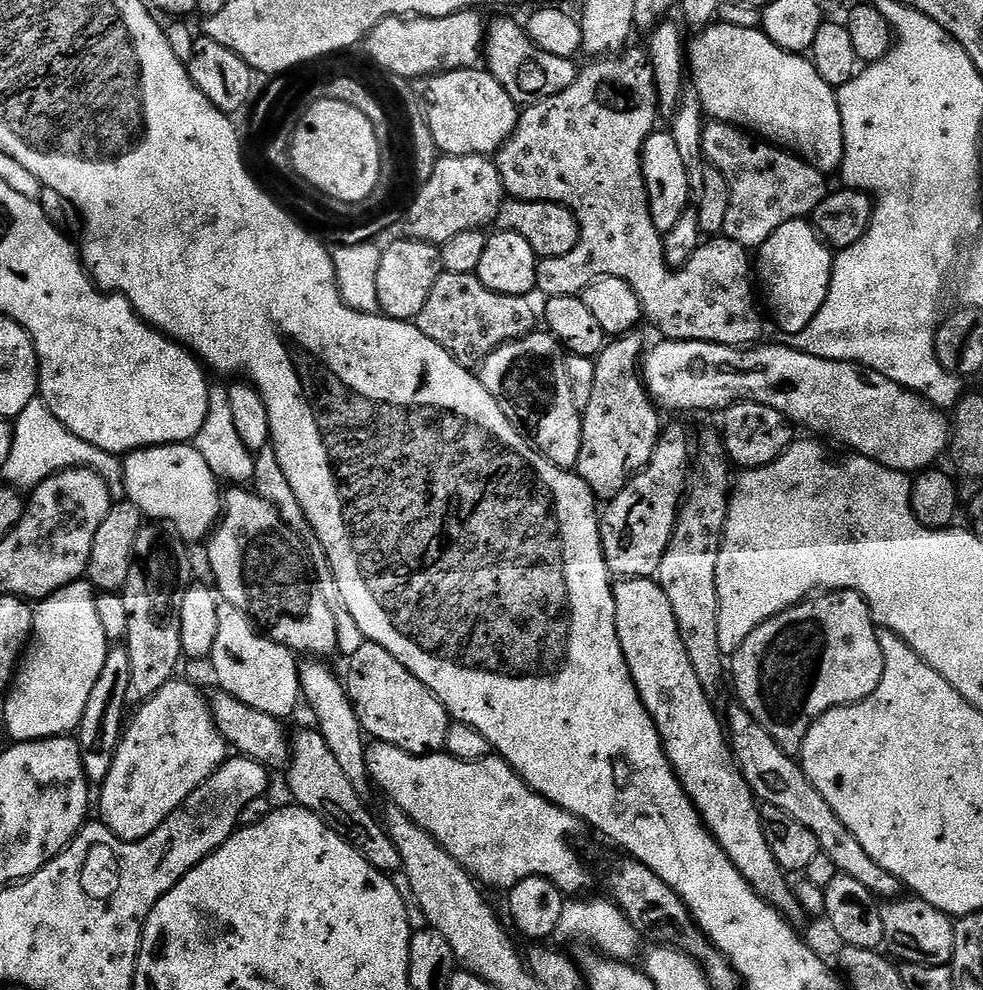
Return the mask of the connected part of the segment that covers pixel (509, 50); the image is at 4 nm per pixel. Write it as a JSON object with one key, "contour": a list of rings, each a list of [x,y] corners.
{"contour":[[[496,20],[493,24],[491,21],[487,25],[482,56],[486,61],[486,71],[504,87],[510,98],[514,98],[517,106],[537,104],[539,100],[562,94],[562,90],[575,82],[578,75],[577,65],[572,60],[554,58],[554,54],[546,54],[534,46],[525,25],[515,24],[512,20]]]}

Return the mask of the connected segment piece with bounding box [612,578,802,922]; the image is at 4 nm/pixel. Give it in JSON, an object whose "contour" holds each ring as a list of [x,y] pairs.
{"contour":[[[652,578],[617,579],[612,593],[616,603],[616,633],[618,642],[622,646],[622,654],[628,663],[640,701],[646,706],[650,718],[656,723],[666,758],[672,769],[676,771],[676,777],[684,787],[685,794],[691,798],[692,805],[700,811],[705,828],[722,846],[730,862],[734,862],[738,874],[742,874],[742,878],[746,878],[746,882],[750,882],[752,889],[770,906],[784,913],[789,920],[799,921],[798,918],[801,919],[802,913],[793,885],[791,883],[788,885],[789,877],[784,869],[778,866],[770,846],[766,846],[766,834],[762,834],[758,801],[752,794],[752,787],[746,782],[740,767],[735,762],[721,713],[719,716],[715,706],[712,705],[713,697],[704,689],[702,682],[698,682],[698,674],[694,674],[690,654],[686,654],[686,646],[682,646],[682,634],[674,618],[674,606],[670,606],[670,598],[666,598],[659,583]]]}

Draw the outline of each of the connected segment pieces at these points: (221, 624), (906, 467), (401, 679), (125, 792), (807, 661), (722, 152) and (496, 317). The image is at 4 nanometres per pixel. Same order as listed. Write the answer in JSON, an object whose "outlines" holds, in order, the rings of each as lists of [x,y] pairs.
{"outlines":[[[[221,603],[218,610],[218,634],[214,637],[211,664],[223,691],[234,694],[246,706],[254,706],[254,710],[262,710],[262,714],[288,718],[296,707],[301,707],[297,653],[261,634],[246,613],[229,604]]],[[[661,339],[660,344],[656,344],[647,349],[642,357],[642,375],[644,377],[644,387],[648,389],[649,396],[661,409],[669,408],[672,412],[712,412],[723,410],[742,400],[753,400],[762,406],[770,406],[774,410],[778,410],[778,414],[782,414],[786,419],[792,421],[793,425],[809,428],[812,432],[821,432],[824,436],[829,436],[832,440],[837,440],[840,444],[845,444],[848,450],[855,455],[865,456],[874,462],[878,462],[882,466],[886,466],[890,470],[898,470],[905,474],[915,474],[925,471],[937,463],[936,459],[940,455],[947,453],[950,448],[950,420],[943,416],[934,405],[925,397],[920,396],[917,392],[911,392],[909,388],[898,386],[898,382],[890,382],[890,378],[886,378],[882,374],[878,374],[869,368],[863,368],[861,364],[851,364],[845,360],[827,360],[826,358],[818,358],[809,352],[799,352],[797,348],[788,347],[787,343],[768,344],[763,346],[749,346],[746,348],[731,348],[725,344],[711,344],[710,342],[690,342],[689,340],[665,340]]],[[[366,642],[347,664],[348,697],[358,714],[358,722],[373,741],[398,746],[398,750],[406,750],[411,756],[430,756],[444,748],[450,723],[448,712],[434,693],[418,682],[394,654]]],[[[173,678],[154,698],[139,705],[133,716],[131,713],[116,747],[110,774],[99,785],[99,819],[120,840],[141,840],[154,834],[174,810],[184,805],[195,788],[224,765],[229,755],[230,749],[214,722],[206,696],[180,679]]],[[[856,592],[816,594],[793,608],[762,622],[745,638],[730,660],[730,680],[736,683],[736,696],[742,707],[782,746],[790,757],[799,757],[812,723],[831,708],[861,704],[882,682],[884,655],[880,632],[872,620],[868,604]]],[[[708,122],[702,134],[703,159],[719,168],[728,180],[728,209],[723,235],[749,250],[759,250],[778,230],[791,220],[811,217],[812,211],[828,195],[825,173],[801,160],[799,156],[734,124]]],[[[441,271],[434,282],[434,290],[430,290],[430,298],[426,298],[426,306],[422,306],[422,314],[416,316],[414,323],[418,330],[422,330],[422,334],[426,334],[426,338],[430,338],[430,342],[438,342],[438,346],[442,346],[442,350],[446,350],[446,354],[454,357],[463,368],[476,370],[494,350],[537,331],[538,312],[532,309],[530,301],[528,296],[498,294],[490,290],[490,286],[482,286],[475,272],[454,274]]]]}

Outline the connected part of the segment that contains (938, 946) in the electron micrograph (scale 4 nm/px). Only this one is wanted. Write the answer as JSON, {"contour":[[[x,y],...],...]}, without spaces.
{"contour":[[[897,898],[881,907],[882,930],[887,951],[897,961],[918,966],[951,965],[956,949],[956,924],[953,917],[919,898]]]}

